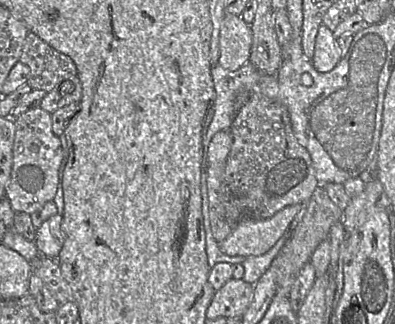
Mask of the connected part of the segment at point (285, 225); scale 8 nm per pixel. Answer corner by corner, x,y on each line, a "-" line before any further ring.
292,204
266,219
241,220
226,239
218,243
220,250
229,256
265,254
282,235
291,231
292,222
303,207
303,204

